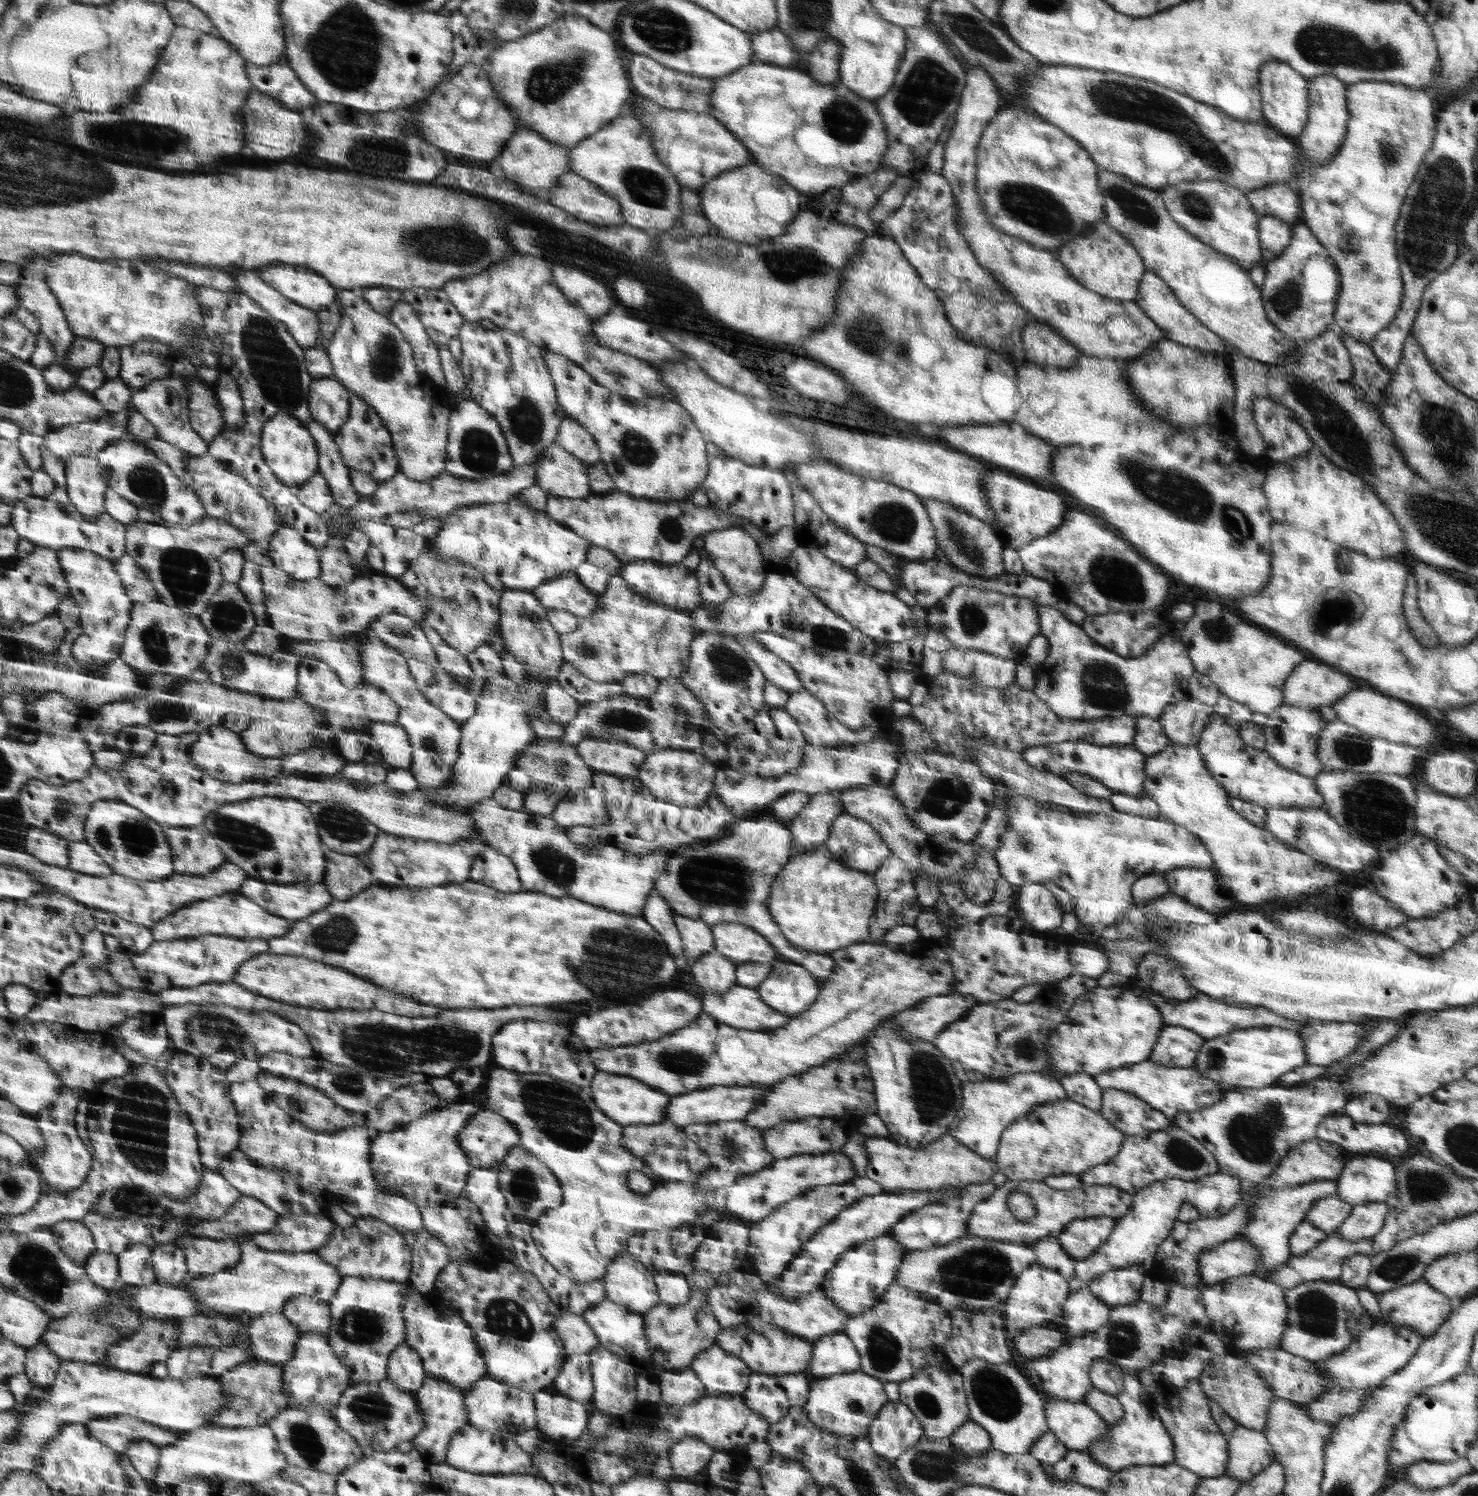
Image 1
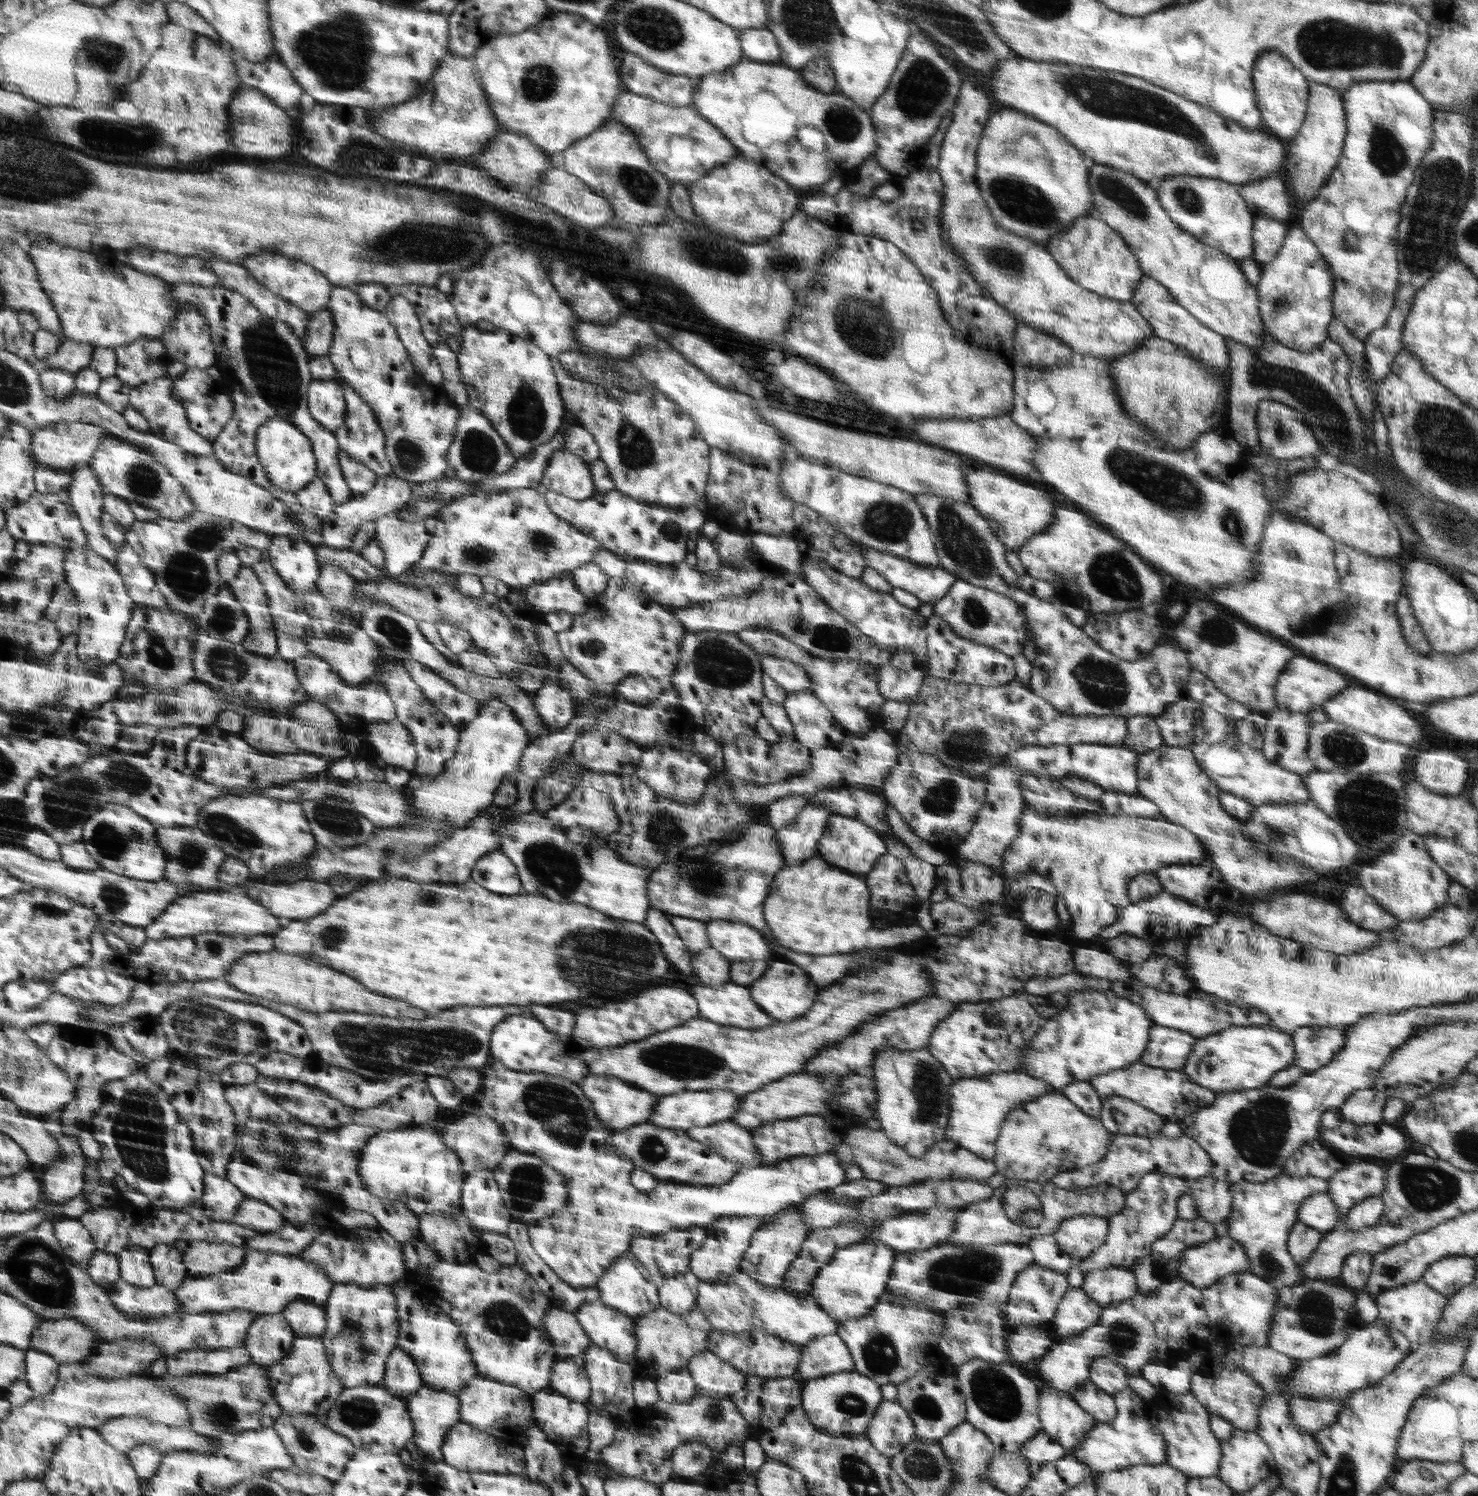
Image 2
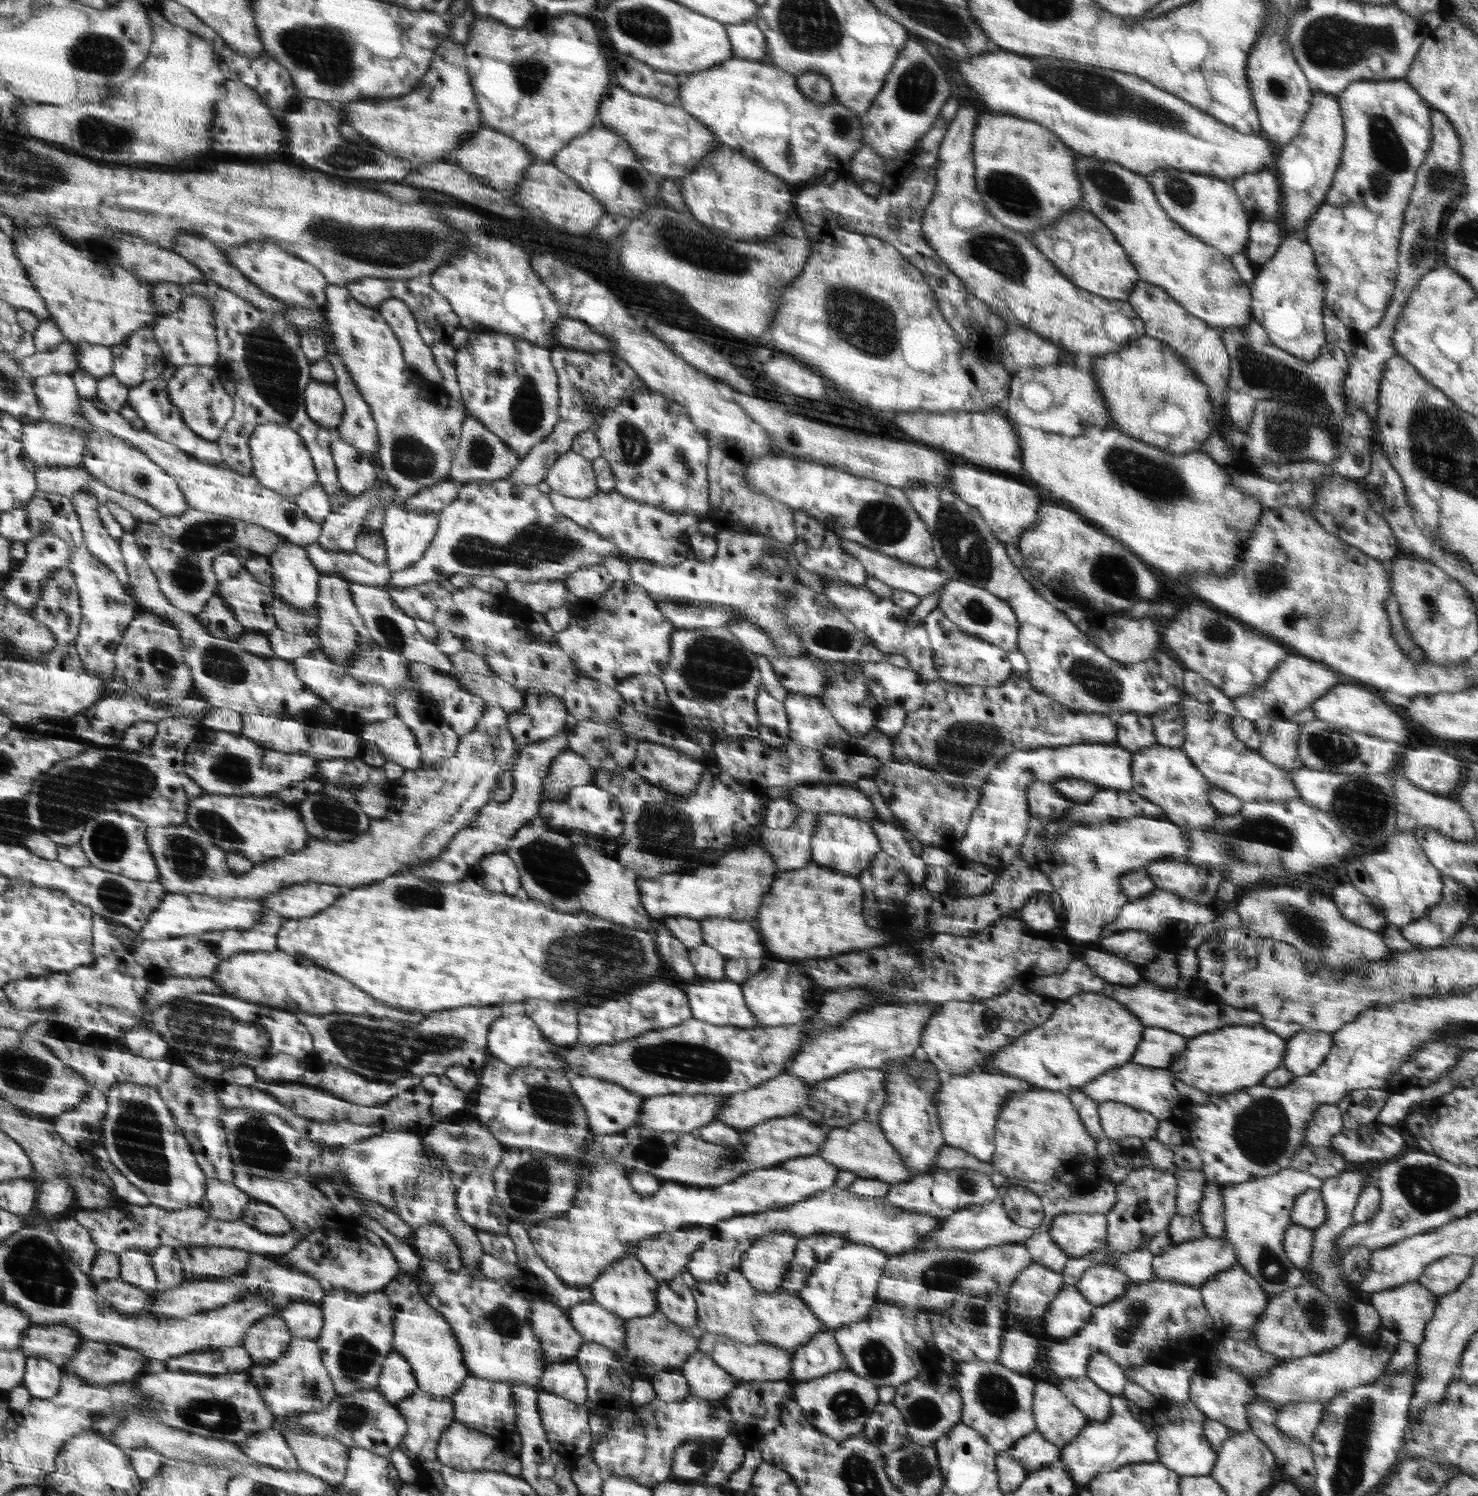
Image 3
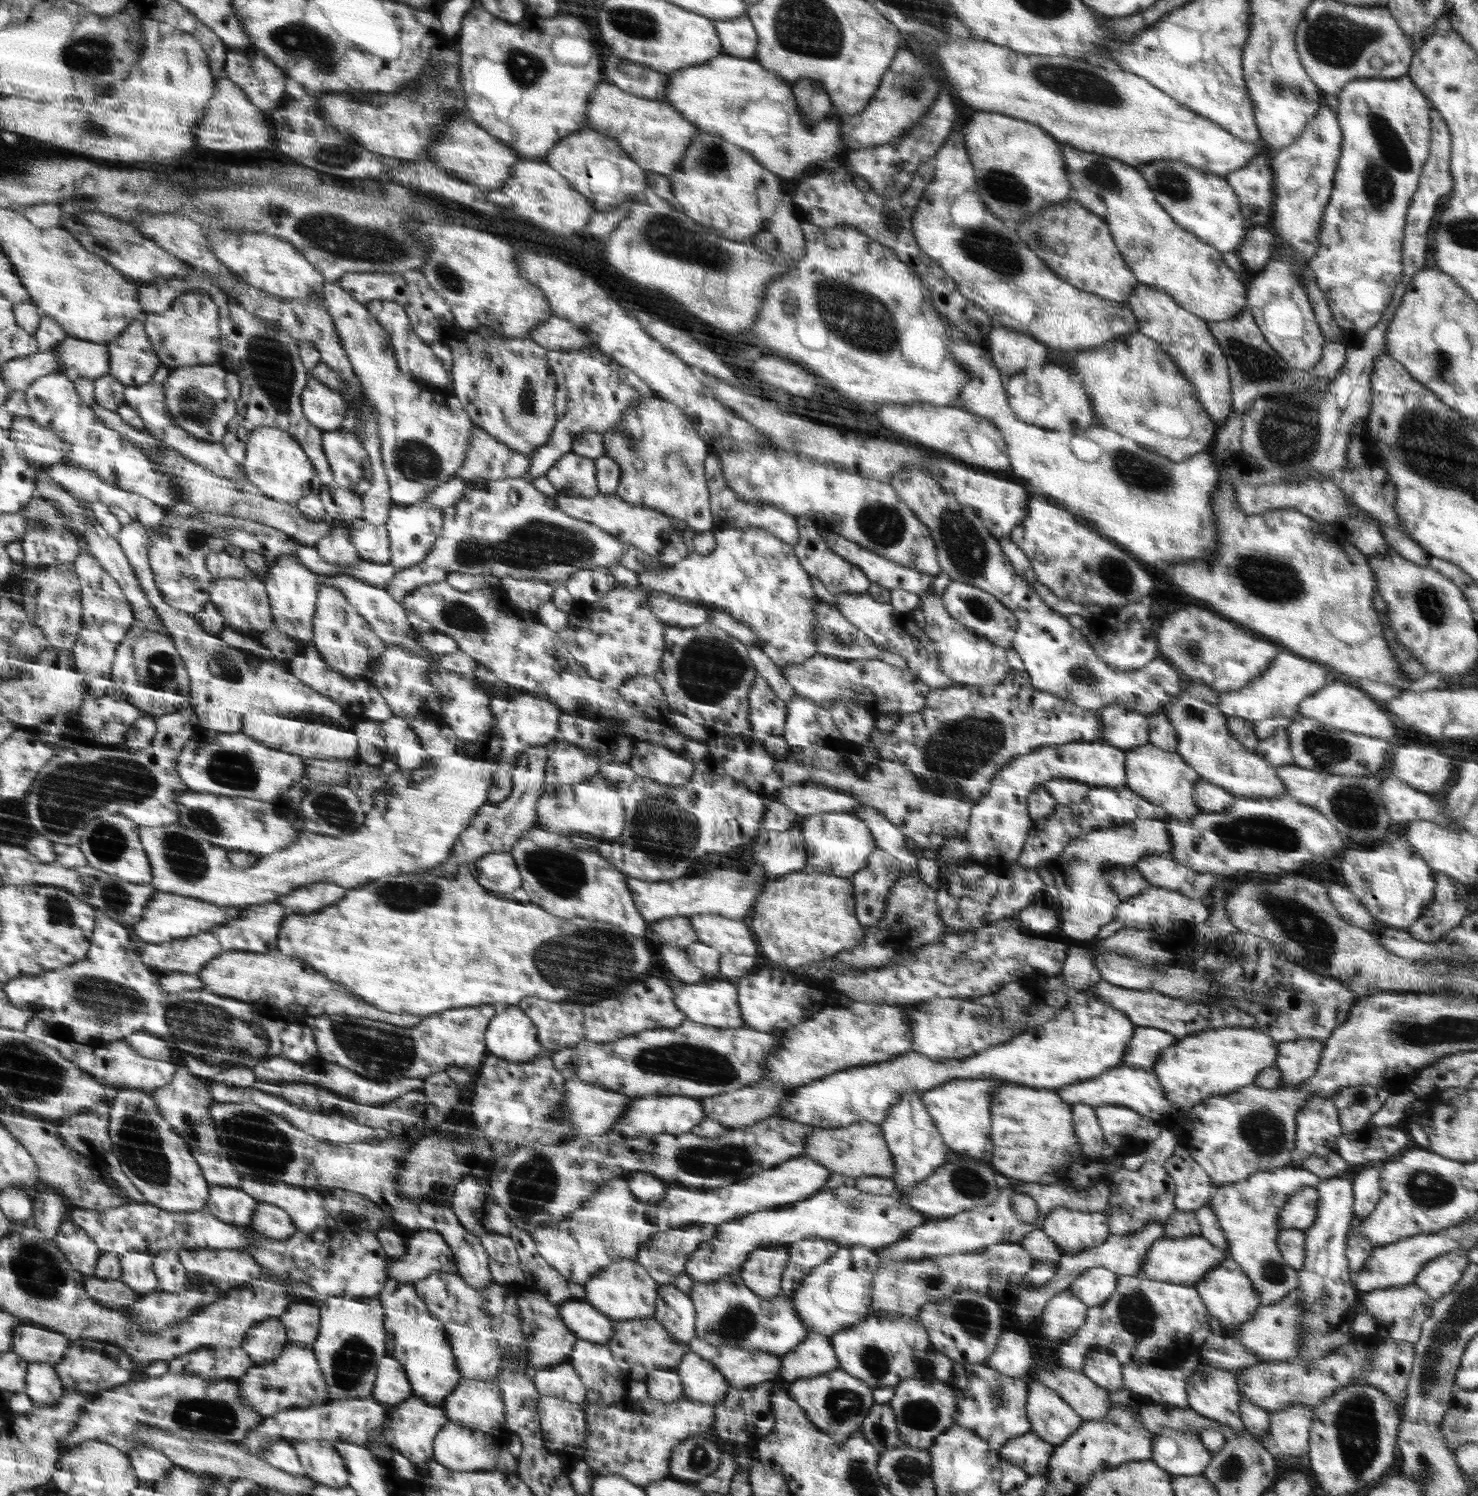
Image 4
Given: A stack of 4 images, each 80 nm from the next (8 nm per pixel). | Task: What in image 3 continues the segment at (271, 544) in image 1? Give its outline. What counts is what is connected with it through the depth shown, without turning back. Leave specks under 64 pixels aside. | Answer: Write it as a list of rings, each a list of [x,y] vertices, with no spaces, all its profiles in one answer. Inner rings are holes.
[[[284,543],[270,558],[274,572],[273,596],[282,596],[283,602],[305,612],[318,603],[319,579],[322,574],[312,563],[308,548]]]

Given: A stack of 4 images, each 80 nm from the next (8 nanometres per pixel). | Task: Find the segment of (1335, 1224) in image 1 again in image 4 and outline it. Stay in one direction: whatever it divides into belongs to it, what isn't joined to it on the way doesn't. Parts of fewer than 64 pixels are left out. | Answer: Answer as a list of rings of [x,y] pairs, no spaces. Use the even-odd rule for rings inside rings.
[[[1302,1187],[1284,1204],[1280,1212],[1280,1230],[1304,1231],[1318,1218],[1318,1192],[1315,1187]]]

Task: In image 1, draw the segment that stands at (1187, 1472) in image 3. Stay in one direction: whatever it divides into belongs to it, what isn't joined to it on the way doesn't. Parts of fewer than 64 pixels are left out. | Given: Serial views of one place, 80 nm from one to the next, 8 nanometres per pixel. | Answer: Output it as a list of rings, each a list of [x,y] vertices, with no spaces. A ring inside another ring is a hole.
[[[1197,1379],[1189,1380],[1184,1388],[1161,1384],[1152,1398],[1158,1404],[1156,1412],[1166,1432],[1172,1437],[1174,1463],[1195,1472],[1197,1476],[1215,1478],[1225,1474],[1229,1461],[1229,1441],[1220,1432],[1211,1415],[1210,1402]]]

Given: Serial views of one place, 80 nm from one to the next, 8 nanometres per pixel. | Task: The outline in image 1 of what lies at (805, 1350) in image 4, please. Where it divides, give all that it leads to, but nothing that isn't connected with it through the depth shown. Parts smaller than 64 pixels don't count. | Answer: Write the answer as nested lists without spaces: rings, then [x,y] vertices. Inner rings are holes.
[[[843,1332],[825,1335],[816,1338],[814,1358],[810,1362],[811,1371],[808,1374],[812,1379],[819,1377],[827,1377],[832,1375],[842,1375],[850,1371],[858,1371],[862,1364],[862,1357],[856,1349],[855,1342]]]

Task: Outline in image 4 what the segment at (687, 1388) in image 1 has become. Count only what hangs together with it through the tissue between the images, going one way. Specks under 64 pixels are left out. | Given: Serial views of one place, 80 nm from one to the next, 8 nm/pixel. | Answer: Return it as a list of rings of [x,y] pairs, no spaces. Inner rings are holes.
[[[656,1369],[646,1378],[647,1396],[666,1403],[684,1398],[683,1383],[674,1369]]]

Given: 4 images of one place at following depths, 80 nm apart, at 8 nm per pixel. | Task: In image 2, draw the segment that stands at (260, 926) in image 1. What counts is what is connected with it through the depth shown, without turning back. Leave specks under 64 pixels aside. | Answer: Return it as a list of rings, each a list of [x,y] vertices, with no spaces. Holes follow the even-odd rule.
[[[240,886],[224,892],[192,891],[175,898],[151,925],[143,927],[150,940],[175,939],[207,932],[266,934],[280,930],[280,920],[264,906],[248,898]]]

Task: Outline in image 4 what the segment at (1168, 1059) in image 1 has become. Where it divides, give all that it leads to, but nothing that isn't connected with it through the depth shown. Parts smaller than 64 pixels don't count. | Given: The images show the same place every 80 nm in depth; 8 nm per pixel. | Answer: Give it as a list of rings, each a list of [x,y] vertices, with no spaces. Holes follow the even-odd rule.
[[[1136,1027],[1131,1041],[1121,1056],[1124,1065],[1136,1068],[1152,1068],[1159,1054],[1170,1046],[1176,1036],[1154,1027]]]

